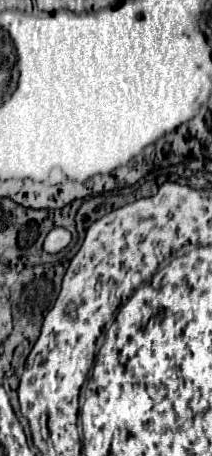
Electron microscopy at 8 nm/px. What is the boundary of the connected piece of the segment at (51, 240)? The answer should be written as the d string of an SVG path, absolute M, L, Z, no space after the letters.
M55 227L45 237L45 253L59 253L69 245L69 241L71 241L71 233L63 227Z

